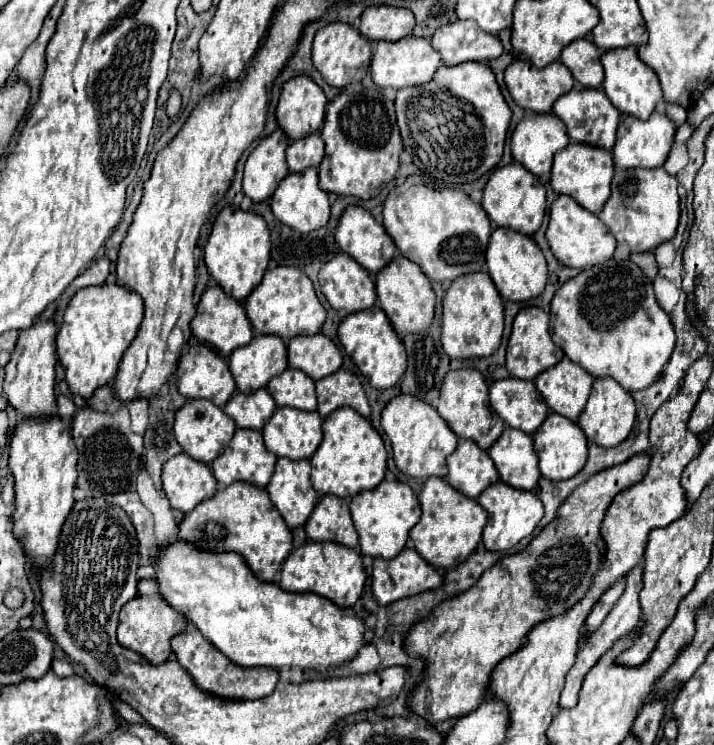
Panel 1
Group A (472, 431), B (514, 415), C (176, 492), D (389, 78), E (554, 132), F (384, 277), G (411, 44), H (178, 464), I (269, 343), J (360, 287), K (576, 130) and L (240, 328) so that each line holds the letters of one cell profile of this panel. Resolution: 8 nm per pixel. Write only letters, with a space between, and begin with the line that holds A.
A
B
C H
D G
E
F
I
J
K
L

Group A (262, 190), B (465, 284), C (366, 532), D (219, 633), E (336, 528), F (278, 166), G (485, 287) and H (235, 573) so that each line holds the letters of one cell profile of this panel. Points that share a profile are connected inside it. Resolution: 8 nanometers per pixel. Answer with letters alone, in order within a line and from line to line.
A F
B G
C
D H
E

